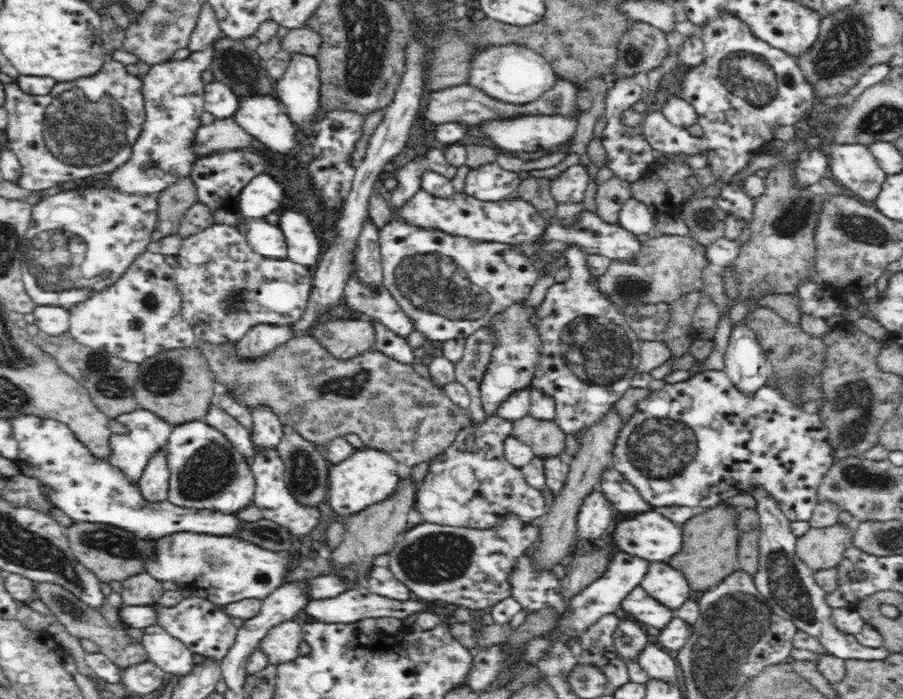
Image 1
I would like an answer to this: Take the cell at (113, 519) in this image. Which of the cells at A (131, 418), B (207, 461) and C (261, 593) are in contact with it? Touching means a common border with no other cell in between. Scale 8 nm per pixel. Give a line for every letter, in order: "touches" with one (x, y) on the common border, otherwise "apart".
A: touches (120, 470)
B: touches (199, 508)
C: touches (195, 532)

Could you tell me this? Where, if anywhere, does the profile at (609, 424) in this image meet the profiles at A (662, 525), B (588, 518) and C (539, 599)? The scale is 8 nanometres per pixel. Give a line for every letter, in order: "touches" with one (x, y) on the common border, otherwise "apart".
A: apart
B: touches (579, 510)
C: touches (535, 568)

